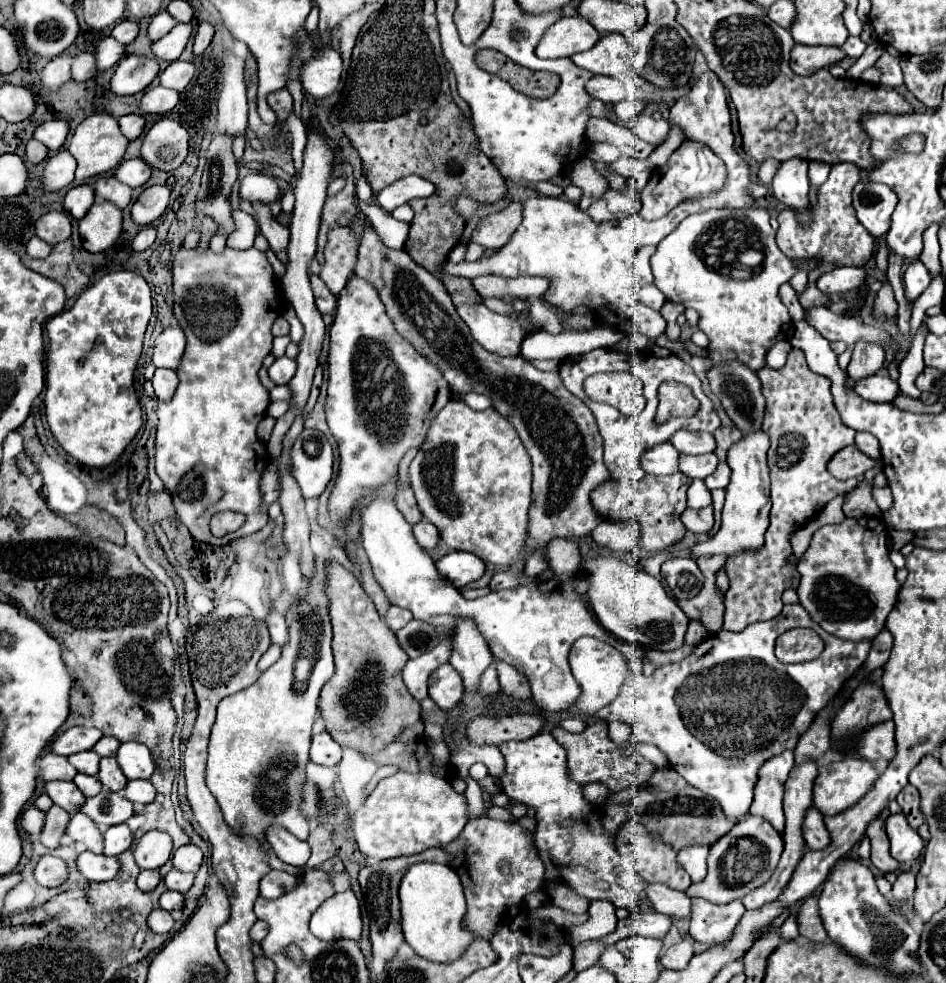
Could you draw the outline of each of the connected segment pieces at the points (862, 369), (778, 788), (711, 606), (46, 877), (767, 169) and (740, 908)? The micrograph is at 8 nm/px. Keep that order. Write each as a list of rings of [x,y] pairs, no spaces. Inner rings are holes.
[[[856,343],[852,361],[846,371],[852,381],[860,381],[878,373],[882,367],[884,367],[884,349],[868,343]]]
[[[784,751],[782,755],[772,757],[760,769],[760,781],[756,783],[756,797],[750,809],[752,815],[762,815],[766,821],[770,821],[780,835],[784,835],[784,823],[786,823],[782,809],[784,783],[788,779],[792,765],[794,765],[794,753]]]
[[[724,557],[714,559],[702,559],[702,571],[704,571],[704,589],[694,599],[680,603],[680,609],[686,613],[688,619],[700,621],[708,633],[716,633],[722,629],[722,613],[724,613],[724,595],[714,583],[714,573],[724,565]]]
[[[42,855],[36,863],[34,877],[42,887],[58,887],[66,881],[68,869],[66,863],[54,855]]]
[[[764,161],[764,163],[760,165],[760,169],[758,169],[758,181],[764,183],[764,185],[770,185],[770,181],[772,181],[778,165],[780,165],[778,161]]]
[[[692,897],[692,921],[690,935],[704,945],[720,945],[728,941],[732,929],[744,915],[744,905],[740,899],[734,899],[724,905],[710,903],[700,897]]]

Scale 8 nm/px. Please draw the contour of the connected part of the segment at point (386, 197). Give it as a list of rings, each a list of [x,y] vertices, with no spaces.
[[[406,175],[398,181],[394,181],[392,185],[388,185],[386,189],[382,189],[376,197],[378,197],[378,203],[384,211],[392,213],[396,207],[408,203],[410,199],[416,199],[416,197],[430,197],[432,195],[432,183],[418,177],[418,175]]]

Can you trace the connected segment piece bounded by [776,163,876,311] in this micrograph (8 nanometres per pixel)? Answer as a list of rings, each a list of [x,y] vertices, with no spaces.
[[[852,163],[832,165],[828,181],[818,189],[818,203],[812,205],[810,225],[802,225],[796,219],[794,209],[784,209],[778,213],[778,223],[780,223],[780,229],[776,233],[778,247],[792,259],[810,259],[810,257],[818,259],[818,267],[808,271],[808,287],[800,295],[800,303],[806,311],[816,305],[824,305],[824,307],[830,305],[830,295],[816,287],[820,275],[840,265],[864,267],[868,263],[868,257],[874,257],[876,253],[876,239],[858,223],[852,207],[852,189],[860,181],[860,173],[862,169]]]

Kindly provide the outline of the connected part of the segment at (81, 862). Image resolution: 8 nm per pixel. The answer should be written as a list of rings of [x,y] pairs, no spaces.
[[[84,851],[76,859],[76,867],[90,881],[110,881],[118,873],[118,859]]]

